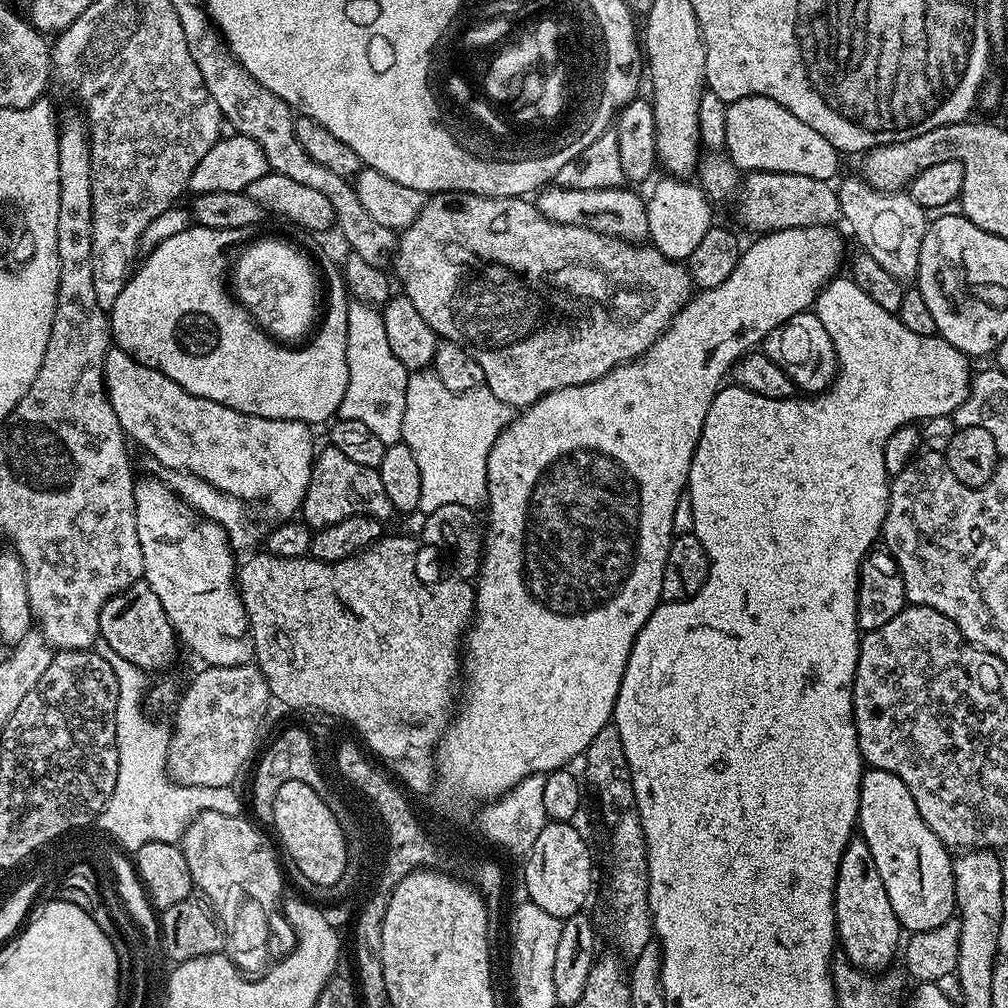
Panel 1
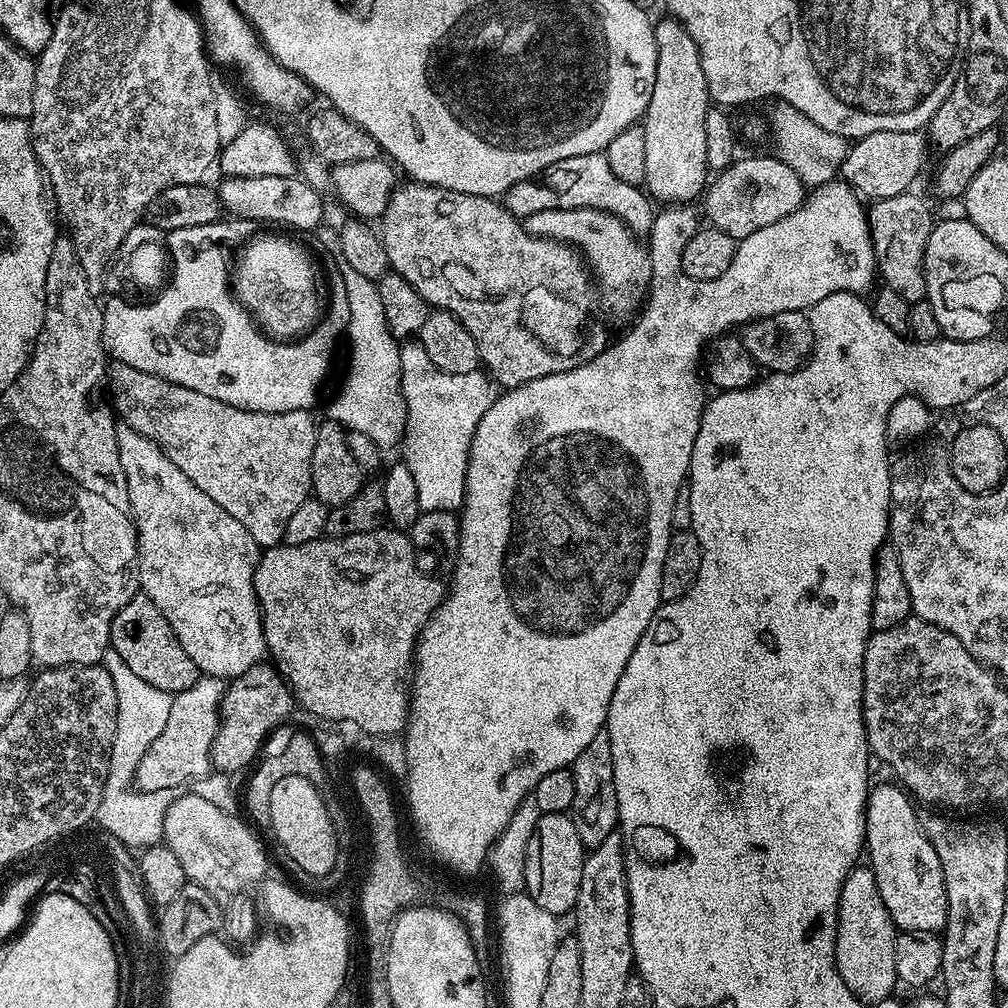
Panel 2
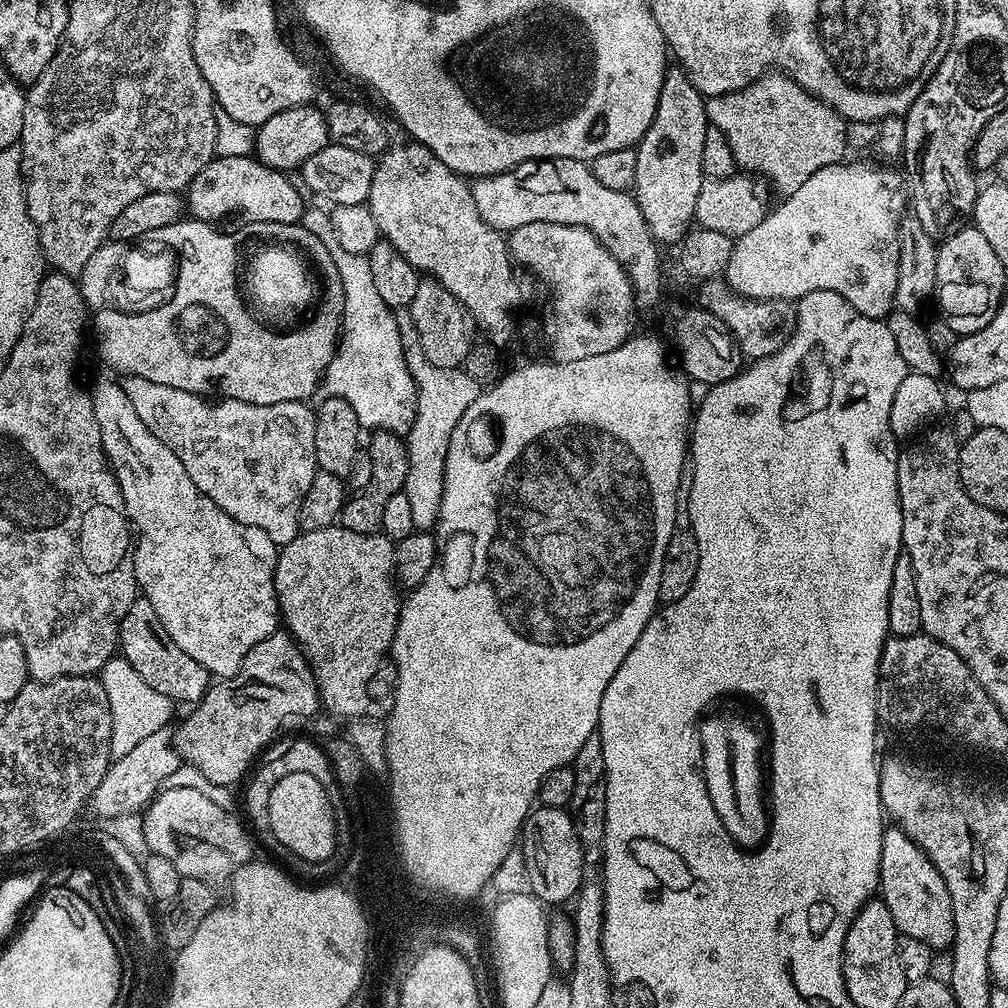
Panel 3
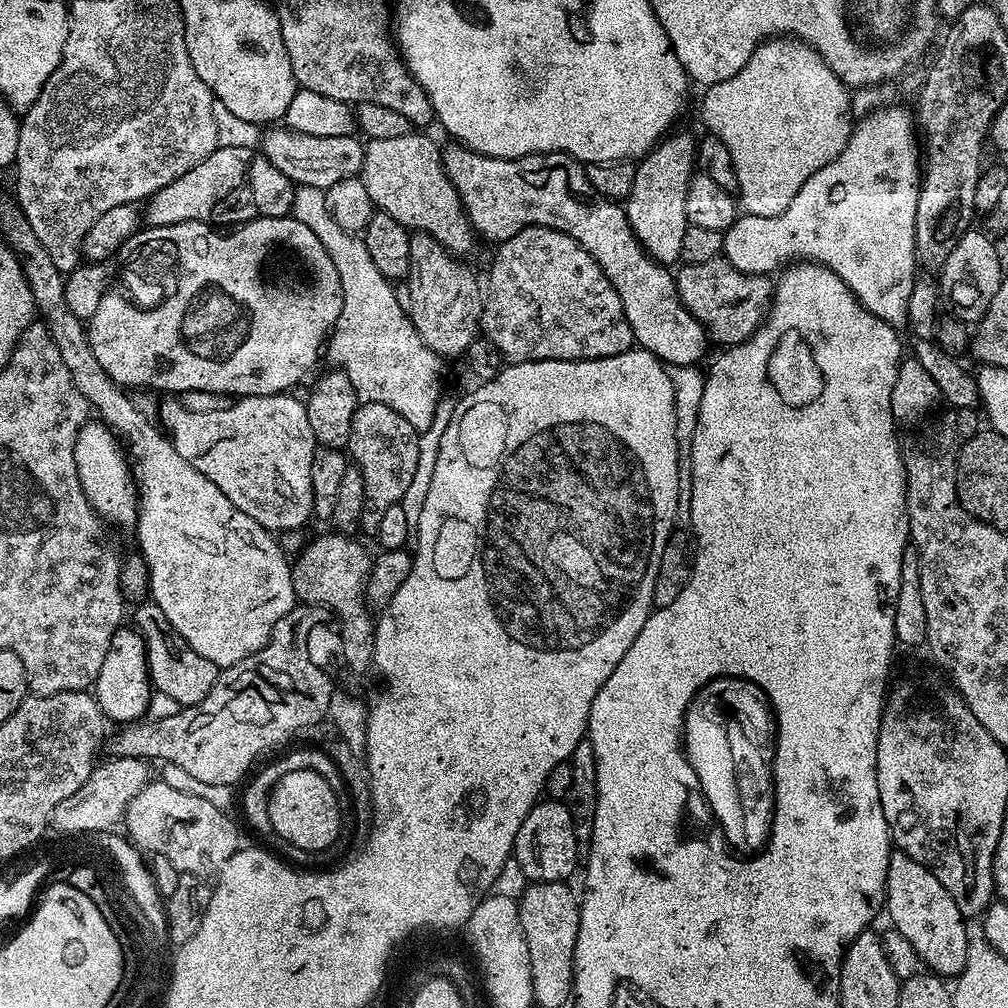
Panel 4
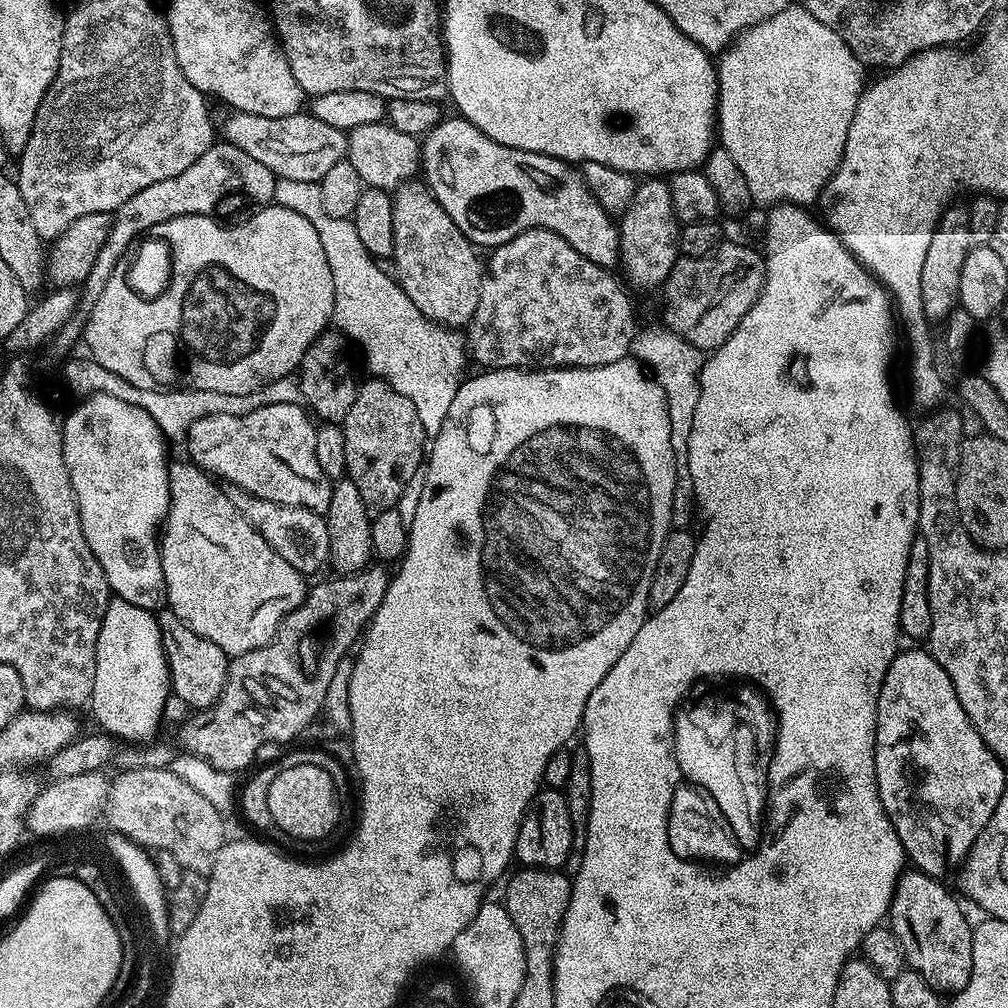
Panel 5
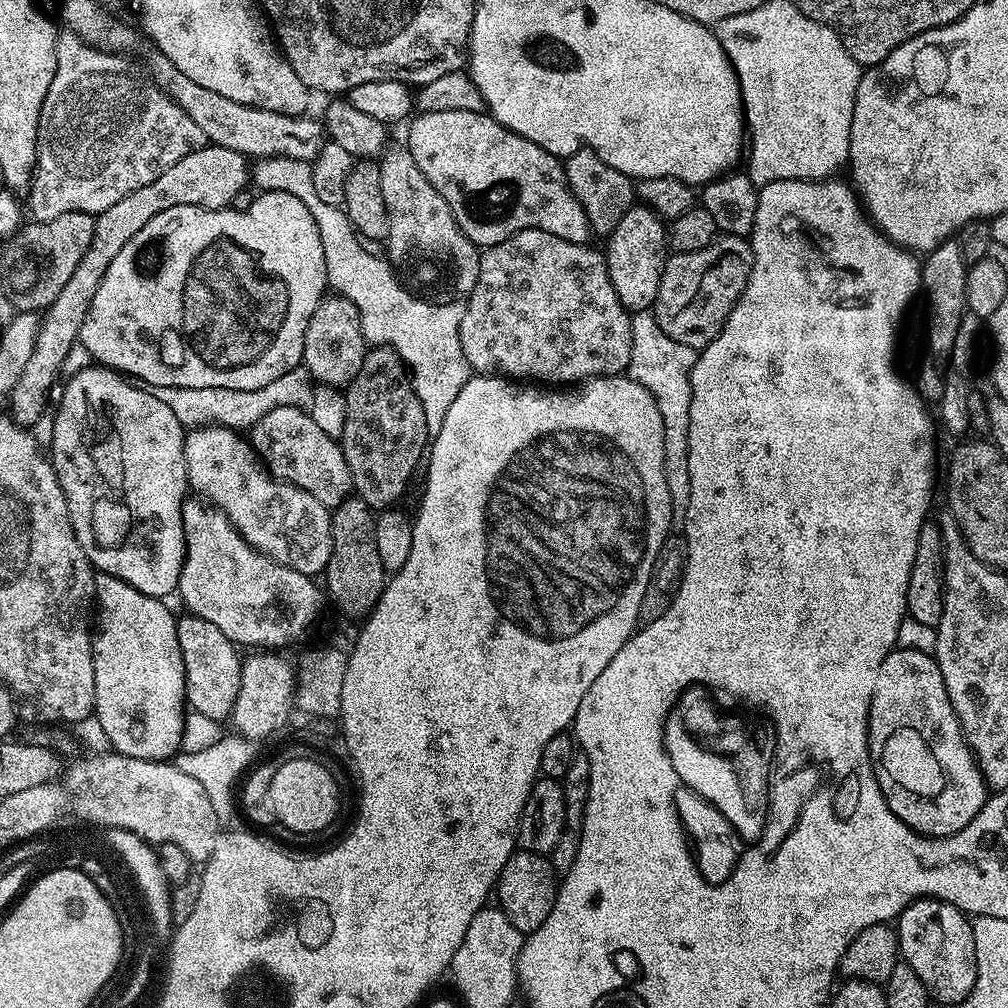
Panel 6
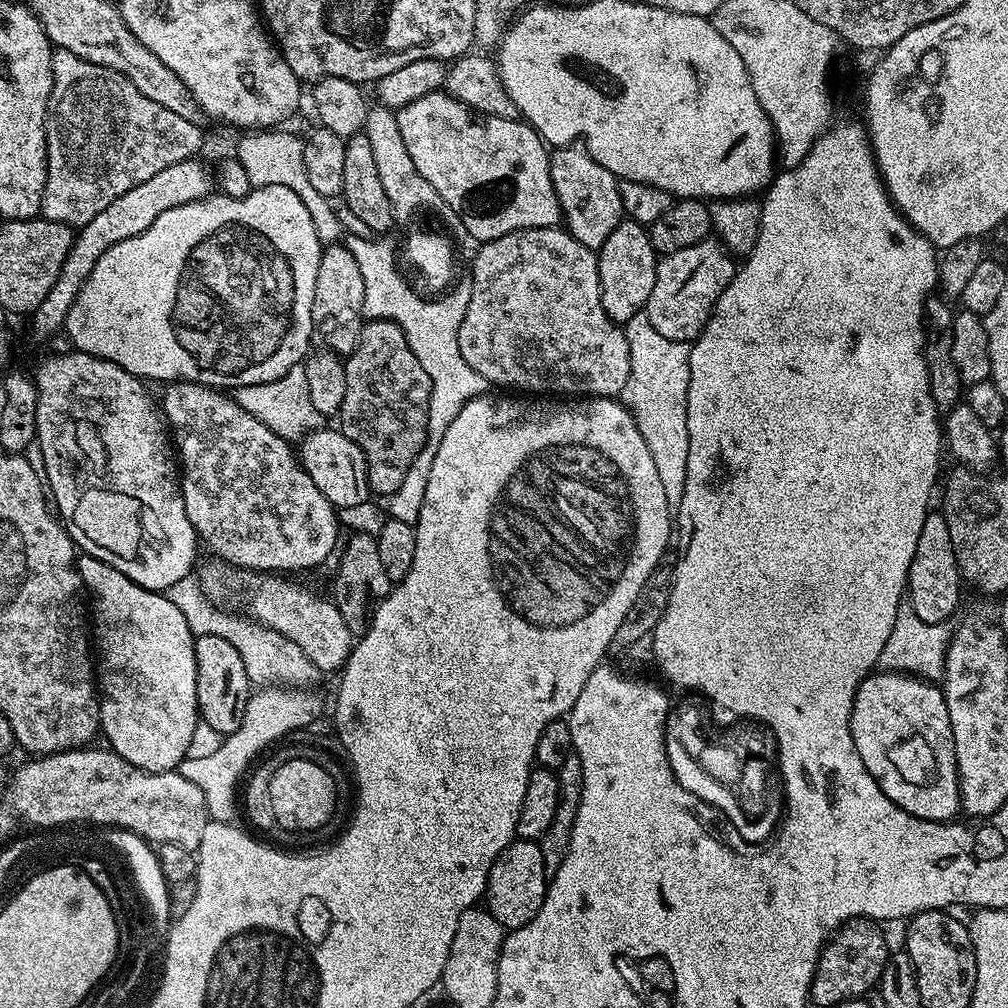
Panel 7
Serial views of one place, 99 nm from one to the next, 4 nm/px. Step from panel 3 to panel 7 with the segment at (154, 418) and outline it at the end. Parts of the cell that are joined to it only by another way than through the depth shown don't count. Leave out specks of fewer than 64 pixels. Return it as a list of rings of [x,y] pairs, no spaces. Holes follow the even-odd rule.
[[[321,426],[315,432],[304,437],[298,444],[298,459],[300,465],[314,478],[314,486],[326,494],[326,498],[337,510],[343,508],[360,508],[370,500],[368,491],[368,467],[366,458],[360,447],[346,434],[335,427]]]

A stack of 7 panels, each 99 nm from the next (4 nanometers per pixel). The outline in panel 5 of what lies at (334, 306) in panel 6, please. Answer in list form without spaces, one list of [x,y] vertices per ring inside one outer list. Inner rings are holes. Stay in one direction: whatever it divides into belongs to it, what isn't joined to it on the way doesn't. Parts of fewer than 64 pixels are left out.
[[[325,330],[308,347],[298,369],[300,389],[307,411],[320,422],[343,422],[354,406],[358,380],[352,377],[352,360],[348,357],[349,341],[339,330]]]

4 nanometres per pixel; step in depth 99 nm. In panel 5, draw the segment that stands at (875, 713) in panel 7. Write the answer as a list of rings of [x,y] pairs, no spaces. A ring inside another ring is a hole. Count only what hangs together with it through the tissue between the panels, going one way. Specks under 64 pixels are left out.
[[[920,646],[908,647],[912,648],[906,649],[905,652],[904,649],[897,651],[896,657],[890,662],[890,666],[882,678],[882,686],[878,694],[878,706],[876,707],[876,785],[880,791],[880,801],[884,807],[884,813],[890,818],[890,822],[902,842],[905,857],[911,863],[913,860],[916,863],[913,865],[919,871],[925,872],[927,876],[944,878],[944,875],[951,868],[959,869],[963,865],[978,838],[978,834],[982,834],[986,822],[990,822],[994,810],[998,810],[998,802],[1006,791],[1006,784],[1004,784],[1006,768],[1005,765],[1001,764],[999,758],[988,749],[986,742],[982,742],[982,734],[978,734],[978,730],[974,730],[974,722],[970,722],[966,710],[962,710],[962,702],[958,702],[958,694],[954,694],[950,674],[946,674],[946,670],[942,670],[942,666],[938,666],[931,651]]]

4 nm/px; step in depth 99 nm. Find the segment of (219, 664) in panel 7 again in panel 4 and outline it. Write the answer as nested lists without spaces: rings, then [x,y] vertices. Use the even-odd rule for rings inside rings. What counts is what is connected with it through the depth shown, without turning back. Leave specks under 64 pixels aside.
[[[140,602],[135,605],[136,613],[131,613],[130,620],[140,637],[144,639],[144,649],[148,659],[148,679],[152,681],[152,687],[157,692],[174,698],[181,706],[197,704],[210,694],[210,686],[214,686],[218,675],[218,669],[210,658],[202,658],[198,650],[194,650],[180,635],[166,622],[166,614],[157,604]]]

